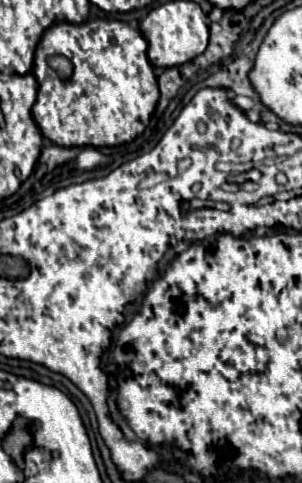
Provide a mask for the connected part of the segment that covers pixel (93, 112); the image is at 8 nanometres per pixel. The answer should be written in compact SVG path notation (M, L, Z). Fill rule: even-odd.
M87 20L83 24L59 22L47 28L35 50L33 70L39 80L37 100L33 104L33 120L41 134L62 147L103 148L131 142L143 133L159 100L157 77L151 62L147 60L147 40L121 20ZM39 56L65 56L73 64L73 74L67 80L49 78L49 68L39 62Z

